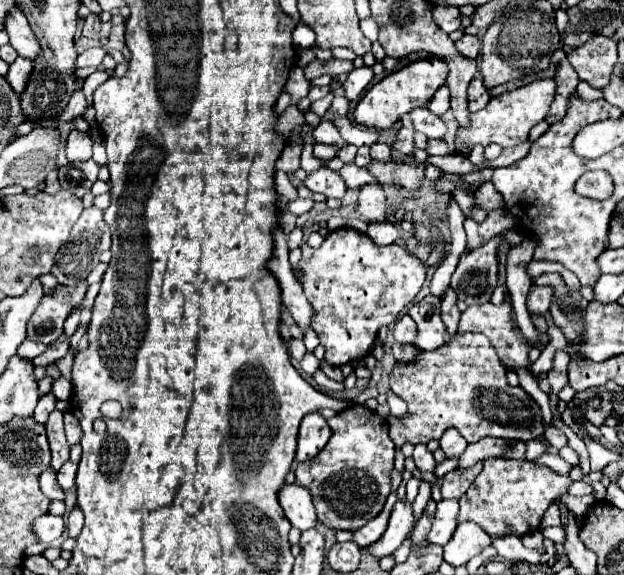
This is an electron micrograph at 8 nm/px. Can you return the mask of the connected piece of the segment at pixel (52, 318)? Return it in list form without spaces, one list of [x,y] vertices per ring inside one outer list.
[[[80,282],[74,288],[68,286],[56,288],[52,296],[44,296],[28,322],[26,338],[52,344],[62,334],[62,324],[68,312],[80,306],[84,294],[86,294],[86,282]]]

